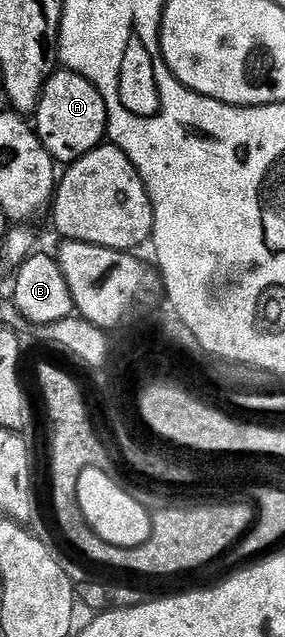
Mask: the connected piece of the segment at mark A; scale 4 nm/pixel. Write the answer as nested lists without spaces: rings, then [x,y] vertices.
[[[65,68],[51,74],[50,79],[46,81],[42,98],[38,101],[37,118],[38,139],[58,164],[80,161],[88,152],[103,145],[107,137],[104,96],[100,96],[100,92],[91,82],[84,80],[84,76],[73,74]]]

